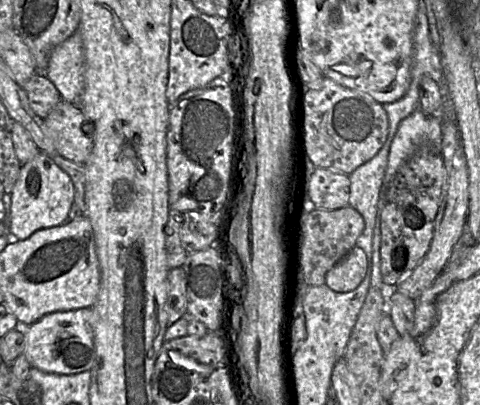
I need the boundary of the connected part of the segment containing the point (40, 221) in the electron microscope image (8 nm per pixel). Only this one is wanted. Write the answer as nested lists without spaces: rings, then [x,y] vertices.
[[[45,153],[21,165],[13,187],[8,226],[9,244],[29,238],[34,232],[65,223],[73,203],[74,188],[70,177]]]

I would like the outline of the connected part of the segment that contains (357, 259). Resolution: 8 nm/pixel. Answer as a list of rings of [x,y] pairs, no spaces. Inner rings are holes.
[[[354,246],[326,275],[326,285],[333,292],[349,293],[363,281],[367,269],[364,251]]]

